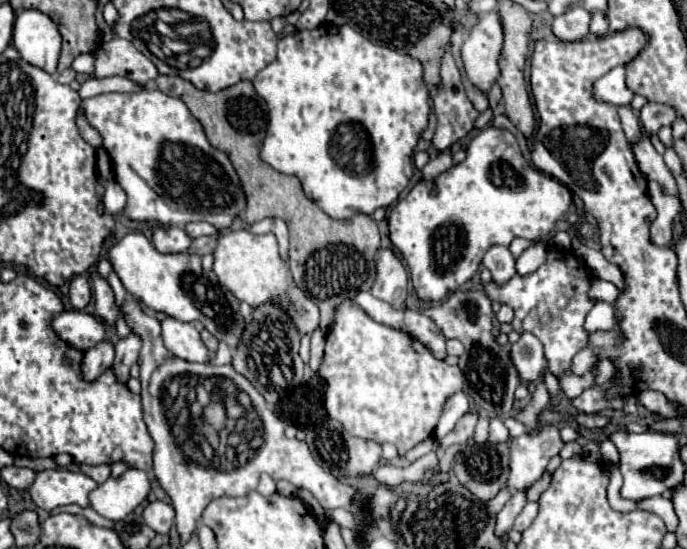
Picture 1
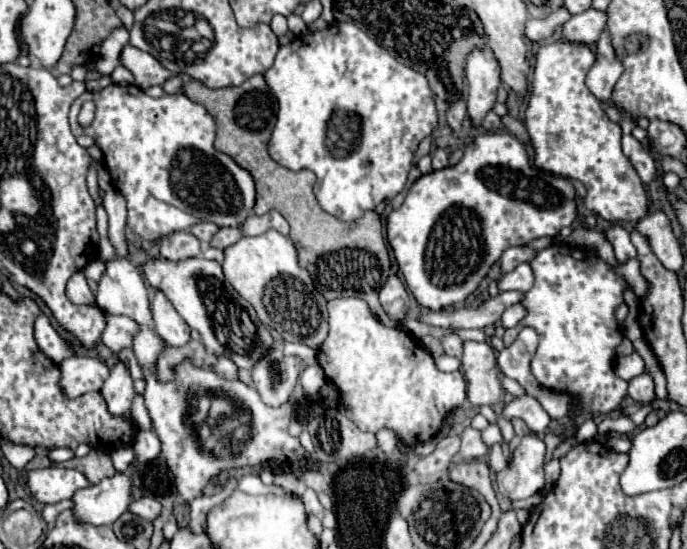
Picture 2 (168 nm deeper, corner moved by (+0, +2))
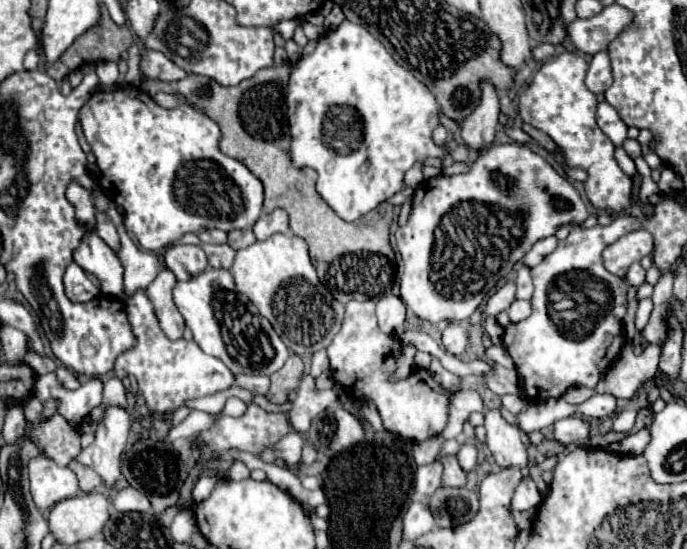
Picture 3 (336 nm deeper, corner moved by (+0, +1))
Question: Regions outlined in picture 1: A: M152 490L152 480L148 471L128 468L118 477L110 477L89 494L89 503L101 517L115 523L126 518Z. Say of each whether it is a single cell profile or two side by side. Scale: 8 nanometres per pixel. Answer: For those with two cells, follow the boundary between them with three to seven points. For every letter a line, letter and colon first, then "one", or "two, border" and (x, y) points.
A: one

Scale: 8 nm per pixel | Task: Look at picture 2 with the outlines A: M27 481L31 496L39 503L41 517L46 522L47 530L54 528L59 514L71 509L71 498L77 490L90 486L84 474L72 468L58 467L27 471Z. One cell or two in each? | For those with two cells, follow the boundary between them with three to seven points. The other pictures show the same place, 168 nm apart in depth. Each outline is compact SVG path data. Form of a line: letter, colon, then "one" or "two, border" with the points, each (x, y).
A: two, border (70, 499), (61, 499), (57, 502), (41, 506)

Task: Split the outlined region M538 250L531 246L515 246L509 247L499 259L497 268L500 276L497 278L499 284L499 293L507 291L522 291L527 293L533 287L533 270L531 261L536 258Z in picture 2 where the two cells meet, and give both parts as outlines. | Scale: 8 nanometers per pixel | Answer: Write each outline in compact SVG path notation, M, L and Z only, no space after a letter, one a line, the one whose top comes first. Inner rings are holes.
M528 245L509 247L501 255L497 263L497 268L501 266L499 270L500 274L506 274L514 270L519 264L531 263L537 254L538 250Z
M523 263L516 266L511 272L500 274L497 278L499 284L499 293L507 291L522 291L527 293L533 287L533 270L530 263Z

